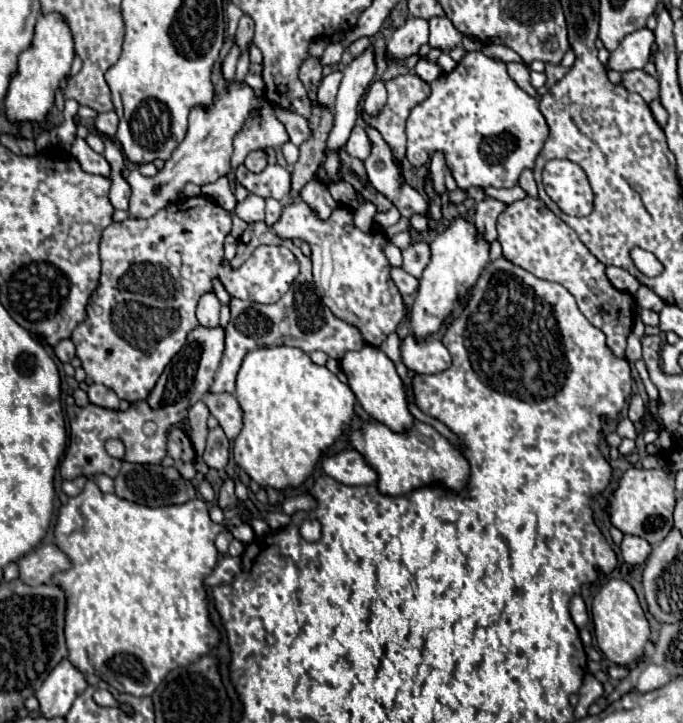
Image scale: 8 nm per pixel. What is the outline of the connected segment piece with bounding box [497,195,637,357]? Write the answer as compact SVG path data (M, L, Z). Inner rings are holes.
M527 195L525 199L509 203L497 217L497 239L507 261L523 267L539 279L557 281L567 287L577 299L583 315L605 333L611 353L615 357L625 357L627 337L637 313L635 297L613 287L605 273L605 265L581 243L577 233L565 221L549 211L539 199Z

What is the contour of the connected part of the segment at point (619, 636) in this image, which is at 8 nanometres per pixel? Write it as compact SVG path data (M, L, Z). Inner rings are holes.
M609 579L601 589L597 591L593 605L591 605L591 615L595 623L595 639L603 655L617 663L617 665L631 665L635 663L645 649L645 643L649 641L649 623L645 619L645 613L639 605L639 599L633 591L633 587L623 581L623 579Z

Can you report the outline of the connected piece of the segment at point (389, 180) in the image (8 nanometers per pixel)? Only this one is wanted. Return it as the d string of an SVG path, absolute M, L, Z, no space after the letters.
M367 127L367 133L371 135L373 151L365 159L365 169L367 169L369 181L373 183L373 187L377 191L381 191L401 211L403 217L421 213L427 217L429 231L439 229L439 221L431 217L427 199L401 179L401 175L393 163L393 155L391 155L387 143L381 139L379 131L375 131L373 127Z

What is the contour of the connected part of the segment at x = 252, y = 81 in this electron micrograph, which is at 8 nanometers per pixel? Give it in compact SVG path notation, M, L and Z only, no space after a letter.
M249 73L245 78L245 83L247 83L254 90L257 97L264 96L265 85L260 75Z

